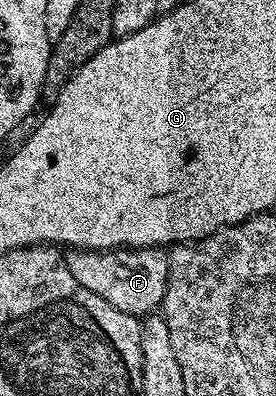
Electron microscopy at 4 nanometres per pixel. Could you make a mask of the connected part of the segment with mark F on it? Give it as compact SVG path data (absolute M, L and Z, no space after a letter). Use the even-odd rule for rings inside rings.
M118 247L114 251L72 249L66 255L70 273L82 289L98 293L102 301L110 301L122 313L147 317L163 304L168 284L168 251L159 247Z

